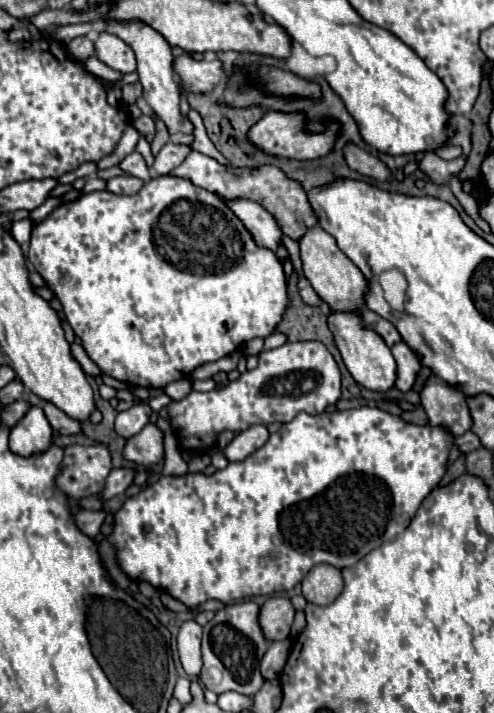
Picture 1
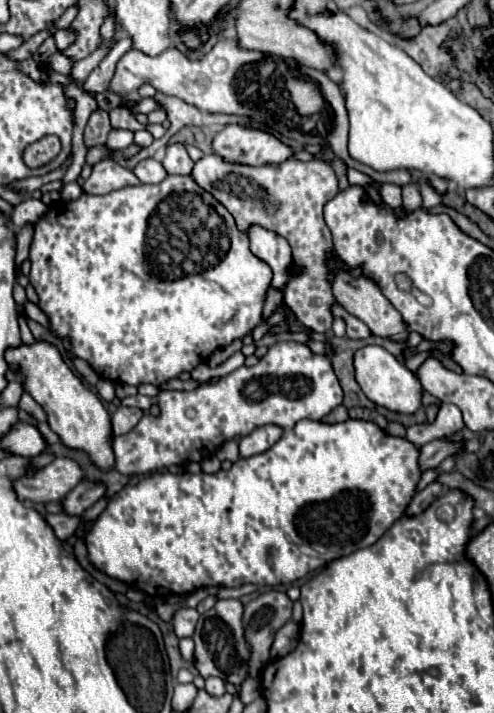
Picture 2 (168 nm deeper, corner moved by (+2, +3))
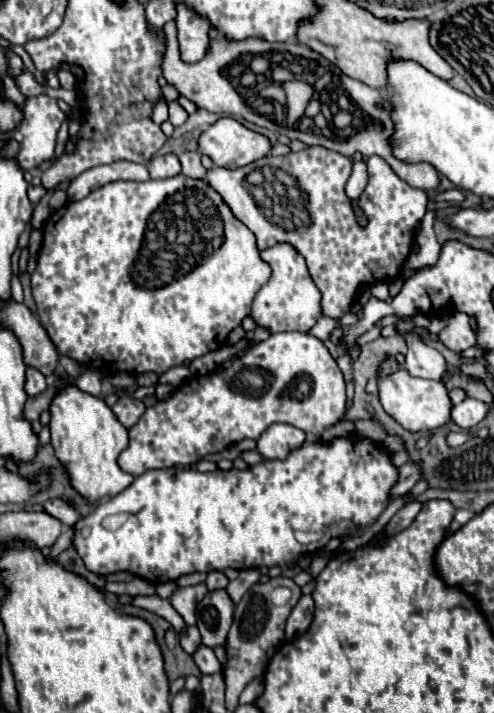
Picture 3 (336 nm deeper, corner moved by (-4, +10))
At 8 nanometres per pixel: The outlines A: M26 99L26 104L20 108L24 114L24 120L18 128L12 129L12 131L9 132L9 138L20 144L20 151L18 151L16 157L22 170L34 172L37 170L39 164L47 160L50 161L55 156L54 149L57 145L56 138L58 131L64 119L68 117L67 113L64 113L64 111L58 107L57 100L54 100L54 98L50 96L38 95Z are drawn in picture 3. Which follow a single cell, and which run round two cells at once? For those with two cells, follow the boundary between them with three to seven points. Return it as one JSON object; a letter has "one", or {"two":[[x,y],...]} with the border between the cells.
{"A":"one"}

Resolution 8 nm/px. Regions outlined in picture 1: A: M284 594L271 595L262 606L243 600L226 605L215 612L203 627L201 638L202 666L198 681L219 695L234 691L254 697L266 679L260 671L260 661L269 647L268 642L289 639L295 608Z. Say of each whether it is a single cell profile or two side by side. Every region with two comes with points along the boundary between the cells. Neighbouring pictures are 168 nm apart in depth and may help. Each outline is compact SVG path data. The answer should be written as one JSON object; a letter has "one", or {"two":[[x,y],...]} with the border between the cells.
{"A":{"two":[[259,606],[257,621],[267,642]]}}

